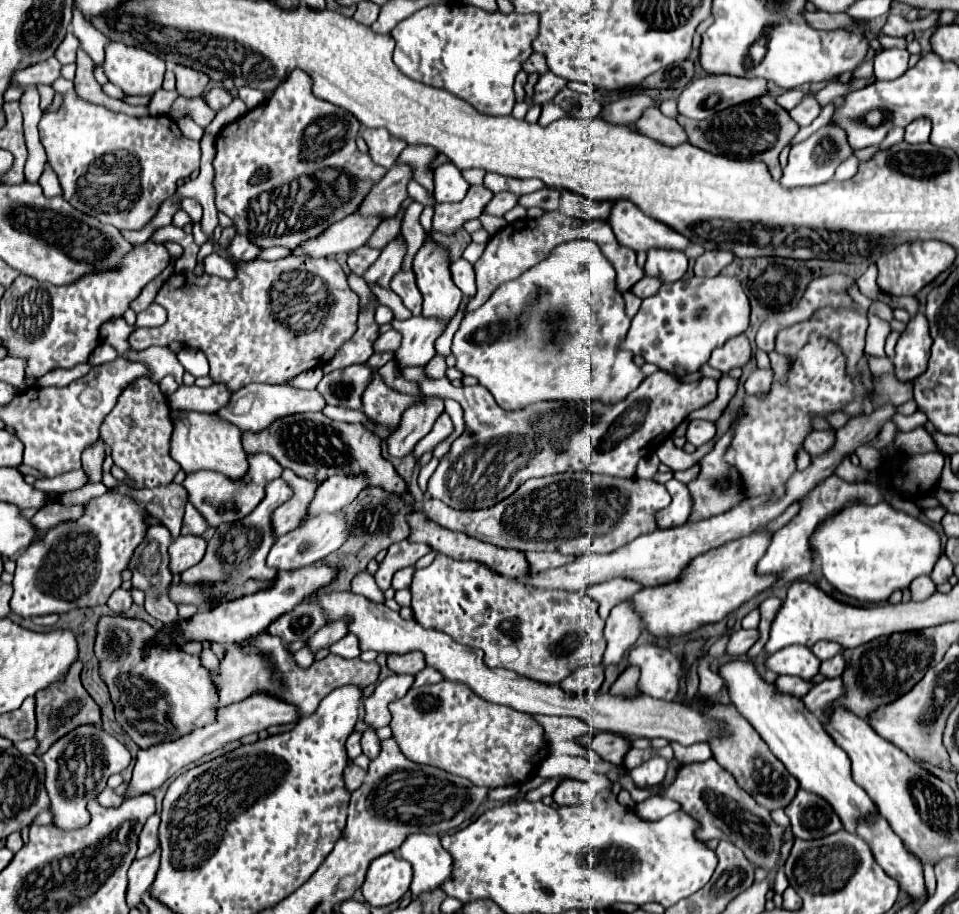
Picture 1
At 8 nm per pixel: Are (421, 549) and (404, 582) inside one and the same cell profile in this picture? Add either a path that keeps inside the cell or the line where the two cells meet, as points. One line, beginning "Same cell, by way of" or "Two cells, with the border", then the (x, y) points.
Two cells, with the border (392, 587), (393, 576), (399, 570), (402, 570), (403, 568), (415, 567)

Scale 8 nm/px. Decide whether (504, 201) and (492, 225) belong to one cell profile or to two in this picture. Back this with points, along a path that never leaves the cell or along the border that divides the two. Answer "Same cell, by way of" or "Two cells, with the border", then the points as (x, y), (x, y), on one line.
Two cells, with the border (483, 213), (484, 215), (504, 217)

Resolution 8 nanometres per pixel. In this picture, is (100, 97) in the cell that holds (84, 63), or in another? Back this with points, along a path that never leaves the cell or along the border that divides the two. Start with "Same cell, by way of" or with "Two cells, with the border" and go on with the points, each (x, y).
Same cell, by way of (99, 97)

